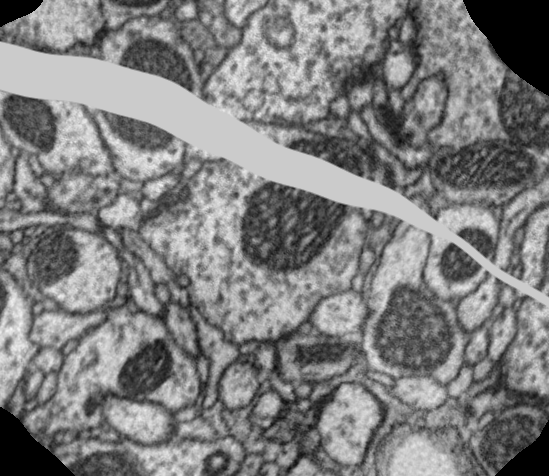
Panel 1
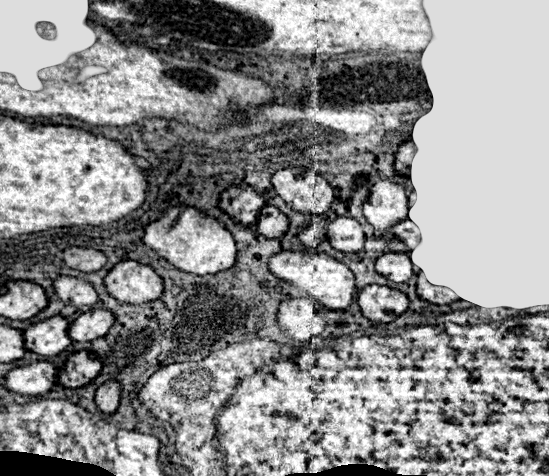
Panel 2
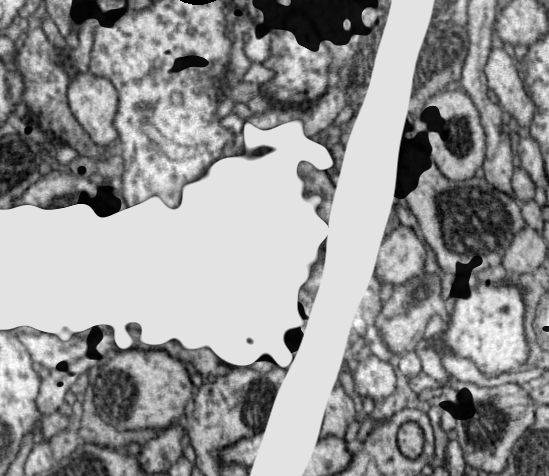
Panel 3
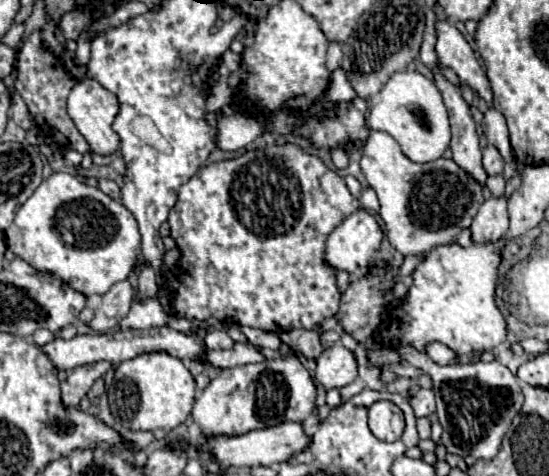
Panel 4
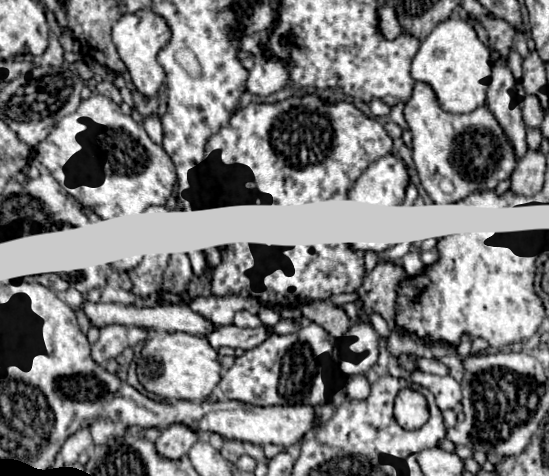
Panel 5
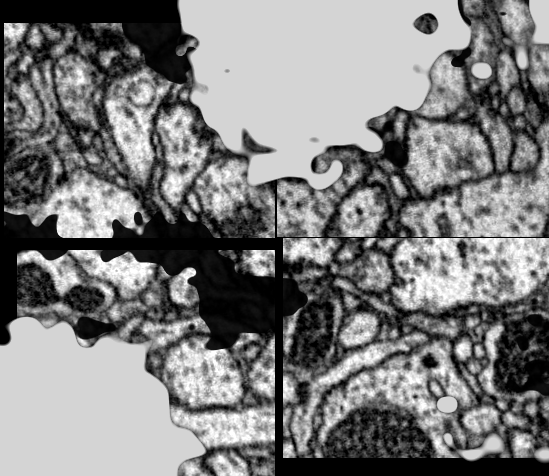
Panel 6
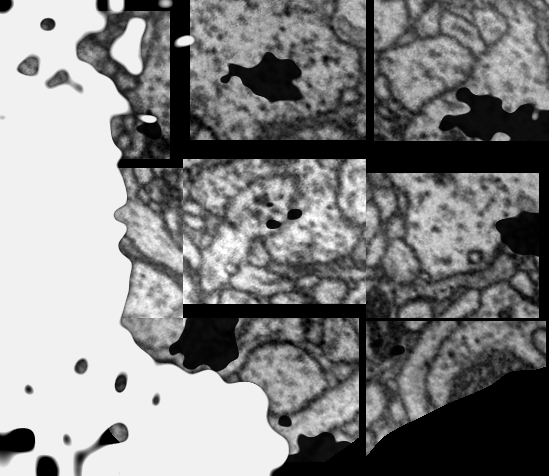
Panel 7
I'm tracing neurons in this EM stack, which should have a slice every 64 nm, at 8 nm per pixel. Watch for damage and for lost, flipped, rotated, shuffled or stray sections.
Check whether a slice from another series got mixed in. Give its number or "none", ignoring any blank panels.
2

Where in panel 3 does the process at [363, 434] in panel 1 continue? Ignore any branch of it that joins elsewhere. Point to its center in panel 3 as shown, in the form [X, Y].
[486, 327]

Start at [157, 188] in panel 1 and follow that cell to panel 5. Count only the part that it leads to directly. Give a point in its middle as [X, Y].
[178, 276]

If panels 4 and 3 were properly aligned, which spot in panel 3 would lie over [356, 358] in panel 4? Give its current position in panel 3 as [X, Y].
[388, 377]

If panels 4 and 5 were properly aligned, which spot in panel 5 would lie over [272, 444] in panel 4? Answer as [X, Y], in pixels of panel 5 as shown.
[294, 424]

